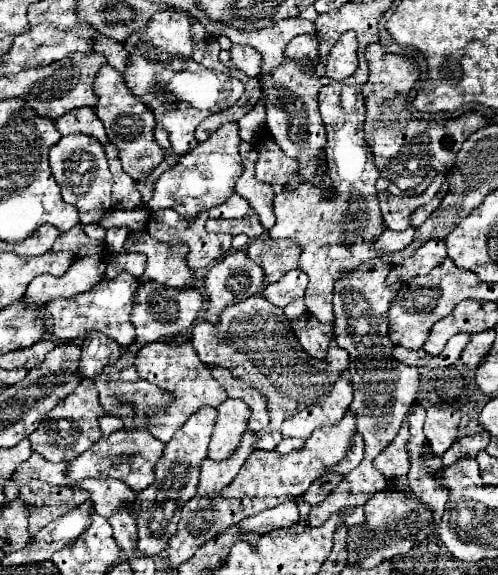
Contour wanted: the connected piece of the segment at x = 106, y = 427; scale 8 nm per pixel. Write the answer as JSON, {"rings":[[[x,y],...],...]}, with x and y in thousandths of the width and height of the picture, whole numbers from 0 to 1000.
{"rings":[[[209,722],[209,725],[201,725],[201,750],[205,750],[205,757],[225,757],[229,750],[237,750],[241,743],[245,743],[245,732],[237,729],[237,725],[217,725],[217,722]]]}

